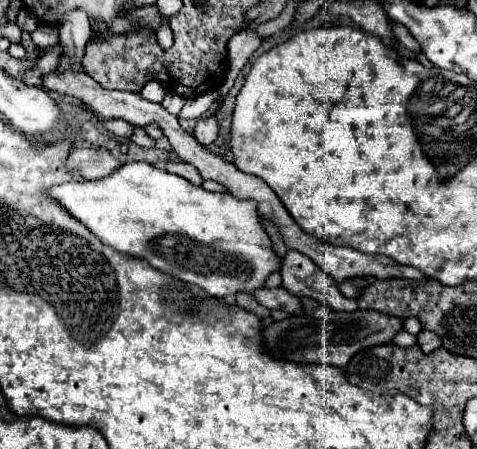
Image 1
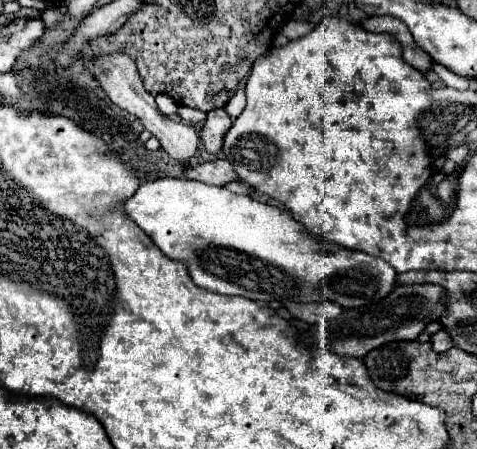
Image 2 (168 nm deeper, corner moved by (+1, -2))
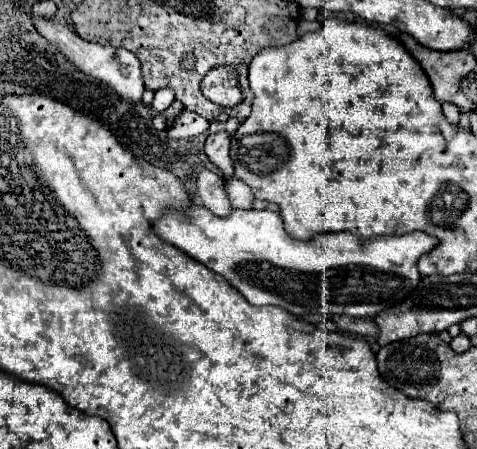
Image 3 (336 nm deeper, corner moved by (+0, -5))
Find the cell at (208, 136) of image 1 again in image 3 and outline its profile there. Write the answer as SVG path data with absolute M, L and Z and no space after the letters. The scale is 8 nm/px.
M226 130L210 134L206 138L206 144L204 144L206 156L210 158L210 162L214 162L222 170L224 176L230 178L232 172L234 172L234 168L232 168L232 162L230 162L228 150L230 150L230 134Z

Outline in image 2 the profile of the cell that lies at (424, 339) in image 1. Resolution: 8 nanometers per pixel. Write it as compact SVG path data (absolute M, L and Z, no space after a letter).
M441 329L431 337L431 345L435 351L449 351L453 347L453 339L449 337L449 333L445 333L445 329Z

